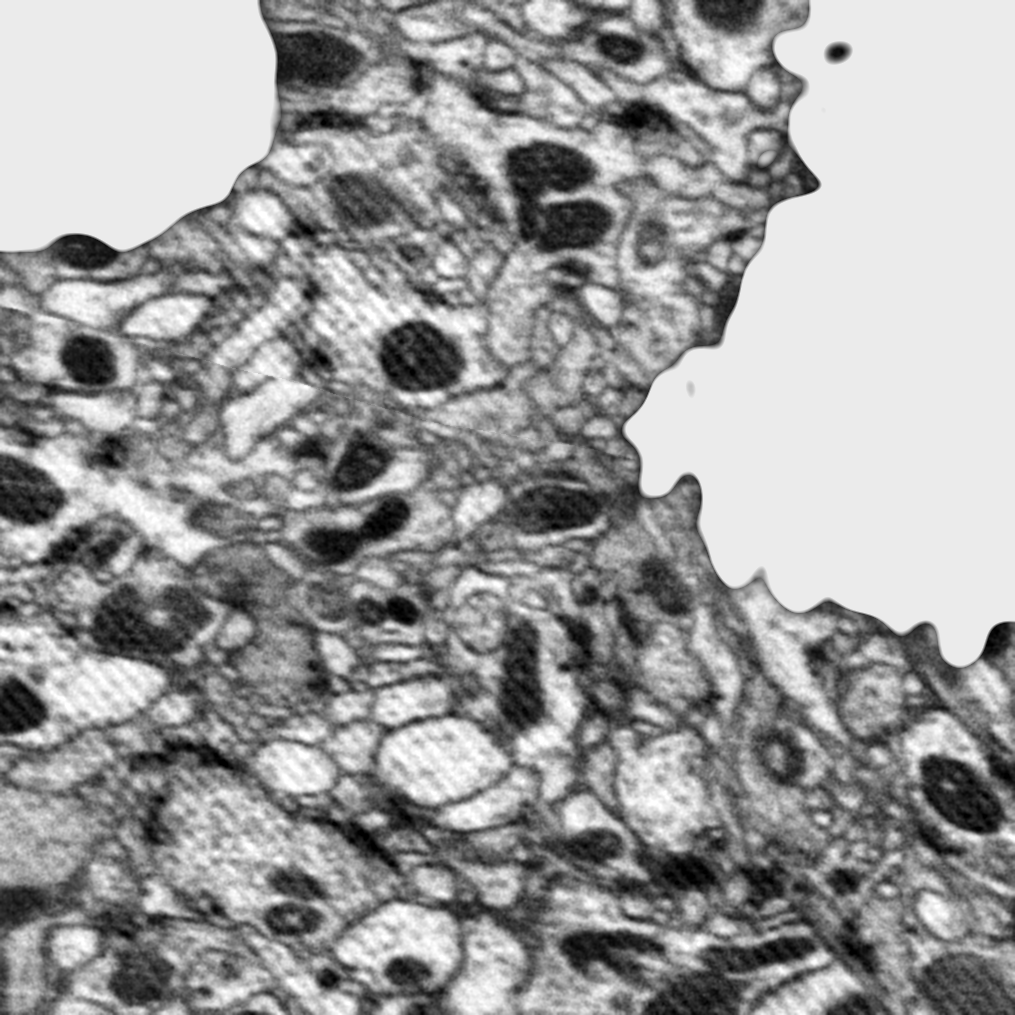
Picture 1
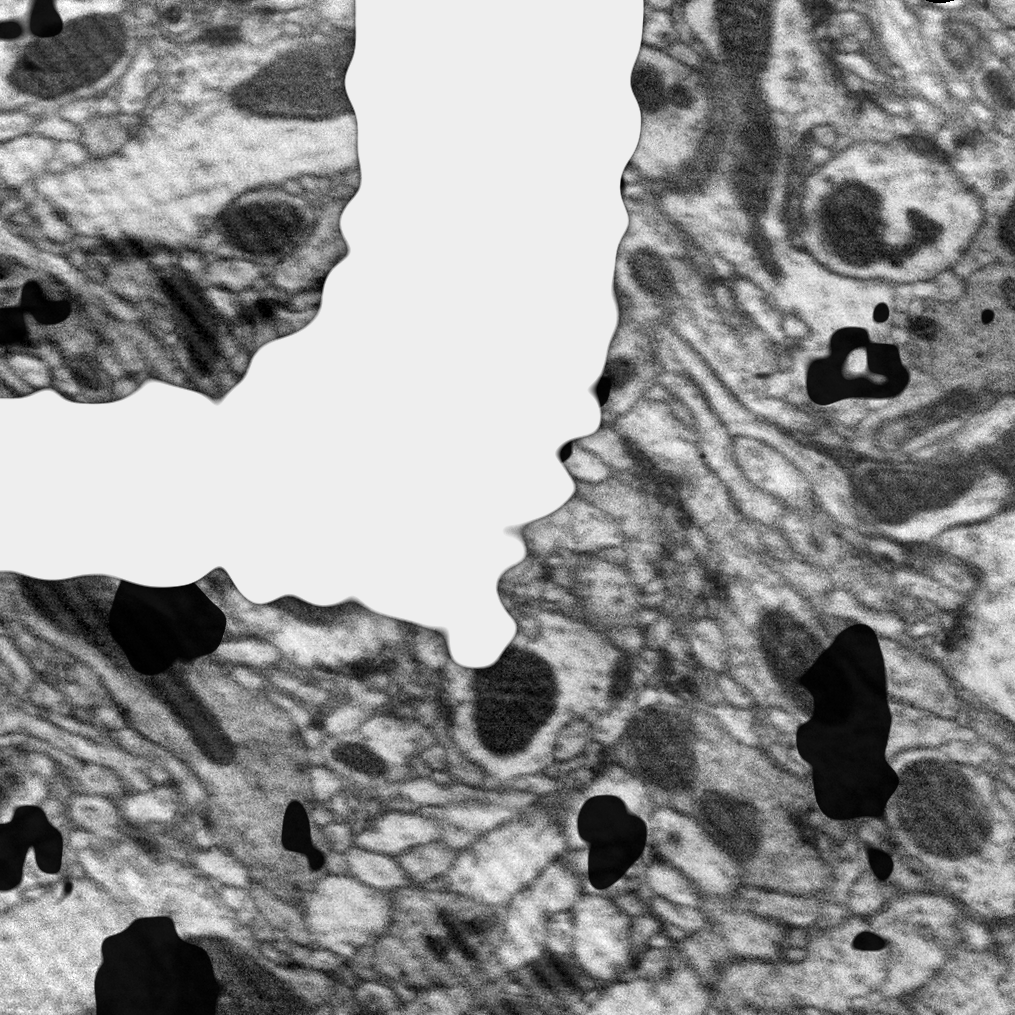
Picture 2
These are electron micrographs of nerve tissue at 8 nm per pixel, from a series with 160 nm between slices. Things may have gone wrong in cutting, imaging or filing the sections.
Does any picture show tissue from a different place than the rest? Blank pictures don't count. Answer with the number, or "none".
none

